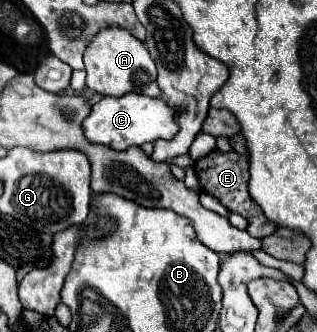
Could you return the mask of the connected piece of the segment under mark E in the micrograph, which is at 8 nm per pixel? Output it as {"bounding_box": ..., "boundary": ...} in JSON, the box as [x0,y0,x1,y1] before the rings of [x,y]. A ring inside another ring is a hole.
{"bounding_box":[194,150,276,238],"boundary":[[[218,150],[210,152],[204,160],[198,160],[194,164],[194,170],[198,174],[200,186],[204,192],[212,194],[222,206],[226,206],[230,212],[236,212],[248,220],[248,234],[254,238],[264,238],[276,230],[276,226],[264,216],[260,206],[250,198],[248,194],[248,158],[240,156],[236,152],[222,154]]]}

